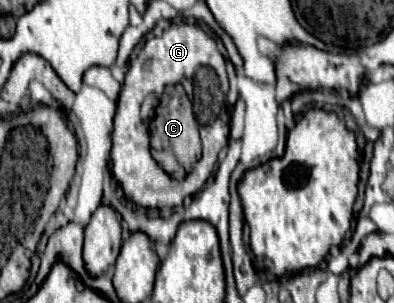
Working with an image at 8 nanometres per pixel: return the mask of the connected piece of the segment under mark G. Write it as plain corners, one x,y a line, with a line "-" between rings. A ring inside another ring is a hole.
173,23
169,25
163,35
159,37
149,37
143,43
141,53
129,63
129,71
121,89
121,95
117,99
117,115
115,115
115,127
113,127
113,149
111,149
111,165
113,165
113,175
121,181
121,189
125,193
131,195
131,201
143,209
163,209
163,207
177,207
183,203
185,195
195,195
197,191
203,189
205,181
209,179
209,175
213,173
221,151
227,147
229,143
229,113
227,113
227,91
229,91
229,79
227,79
227,69
225,69
225,59
221,55
221,51
217,49
217,43
211,35
207,35
199,25
187,25
187,23
-
169,83
181,83
185,87
185,91
189,93
189,99
193,101
195,107
195,117
199,121
199,133
201,133
201,141
203,141
203,155
197,161
197,165
193,165
193,169
183,177
177,179
171,173
165,173
165,169
161,169
161,165
157,165
157,161
153,161
151,157
151,149
149,149
149,137
145,133
145,125
141,121
141,101
149,95
149,93
161,93
165,89
165,85

